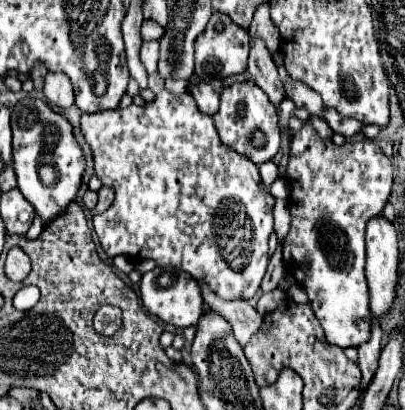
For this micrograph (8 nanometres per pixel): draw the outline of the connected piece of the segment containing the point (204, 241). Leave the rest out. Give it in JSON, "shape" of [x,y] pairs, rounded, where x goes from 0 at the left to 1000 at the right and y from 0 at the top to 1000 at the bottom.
{"shape":[[[400,217],[385,232],[385,246],[360,251],[356,261],[321,256],[311,266],[252,271],[252,276],[227,276],[227,280],[207,276],[202,280],[202,324],[207,324],[212,344],[227,359],[237,427],[247,432],[247,441],[257,451],[272,451],[272,456],[286,461],[281,495],[257,520],[232,524],[232,559],[237,559],[237,573],[242,573],[242,583],[252,593],[252,607],[262,612],[267,627],[311,622],[321,632],[380,632],[390,646],[440,651],[440,656],[469,666],[489,690],[514,690],[548,729],[563,729],[563,734],[573,734],[573,729],[617,729],[642,705],[647,676],[652,676],[657,651],[662,651],[662,578],[667,578],[672,549],[677,549],[672,544],[677,480],[662,471],[657,451],[647,446],[637,407],[617,388],[588,378],[578,363],[548,354],[548,344],[543,344],[543,334],[528,315],[523,285],[489,271],[484,246],[479,246],[479,237],[469,237],[464,222],[449,227],[449,232],[430,232],[410,217]]]}

